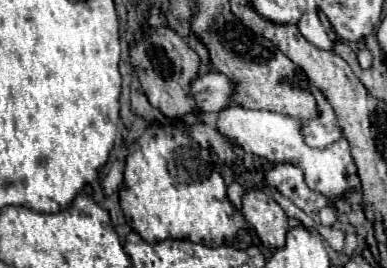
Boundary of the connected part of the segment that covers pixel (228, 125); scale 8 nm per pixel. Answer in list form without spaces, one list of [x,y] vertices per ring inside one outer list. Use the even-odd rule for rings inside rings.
[[[237,104],[227,106],[219,112],[217,128],[223,136],[235,140],[243,150],[253,152],[259,158],[269,160],[271,164],[295,164],[305,174],[305,184],[327,198],[337,198],[341,194],[349,194],[353,190],[359,190],[359,176],[355,170],[355,162],[349,150],[349,142],[345,136],[339,138],[339,142],[333,142],[327,148],[311,148],[305,144],[303,138],[303,122],[295,120],[291,116],[269,112],[269,110],[245,110]]]

